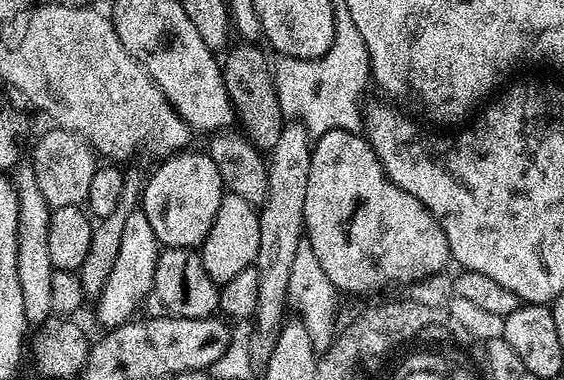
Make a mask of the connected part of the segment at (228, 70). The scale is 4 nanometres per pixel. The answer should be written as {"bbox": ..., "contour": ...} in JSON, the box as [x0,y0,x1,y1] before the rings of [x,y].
{"bbox":[221,46,287,151],"contour":[[[237,46],[231,50],[224,55],[226,58],[223,58],[221,71],[236,121],[239,126],[241,122],[240,129],[258,150],[271,151],[279,141],[279,132],[283,132],[287,121],[281,113],[279,96],[275,92],[271,58],[257,46]]]}

